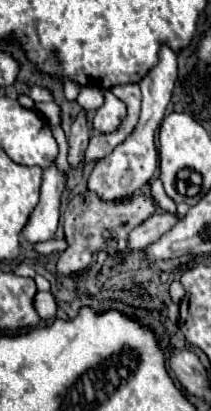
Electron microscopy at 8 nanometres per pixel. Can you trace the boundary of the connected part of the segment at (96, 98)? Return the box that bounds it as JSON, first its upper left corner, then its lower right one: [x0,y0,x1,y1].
[77,87,103,111]

